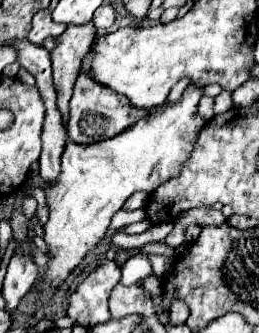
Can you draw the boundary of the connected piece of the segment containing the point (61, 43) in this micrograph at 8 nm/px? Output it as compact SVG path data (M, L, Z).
M93 24L67 26L67 30L57 38L57 46L51 52L53 62L53 84L57 90L57 106L63 114L63 126L67 126L67 110L73 94L73 84L79 76L79 66L83 66L83 54L95 42Z

